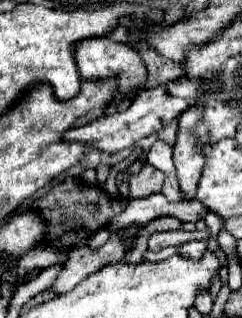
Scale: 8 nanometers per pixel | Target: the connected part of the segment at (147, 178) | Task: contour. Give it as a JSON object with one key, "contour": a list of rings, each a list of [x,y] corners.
{"contour":[[[144,165],[136,175],[132,175],[130,181],[130,193],[128,199],[136,199],[136,197],[148,197],[152,193],[160,193],[162,183],[164,183],[164,173],[152,165]]]}

